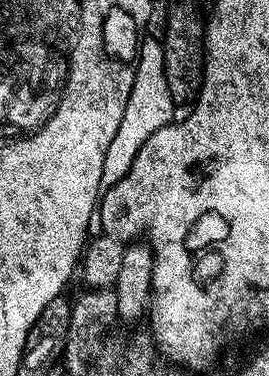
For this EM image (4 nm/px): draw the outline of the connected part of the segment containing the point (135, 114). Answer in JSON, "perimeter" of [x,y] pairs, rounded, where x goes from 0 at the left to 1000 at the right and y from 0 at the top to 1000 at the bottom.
{"perimeter":[[[543,96],[509,136],[509,186],[487,221],[487,253],[472,263],[472,285],[457,295],[457,316],[442,327],[442,348],[428,348],[428,370],[405,394],[401,436],[424,463],[446,465],[480,449],[502,412],[606,335],[647,319],[651,282],[636,263],[636,242],[621,242],[621,199],[613,197],[613,125],[587,101]]]}

